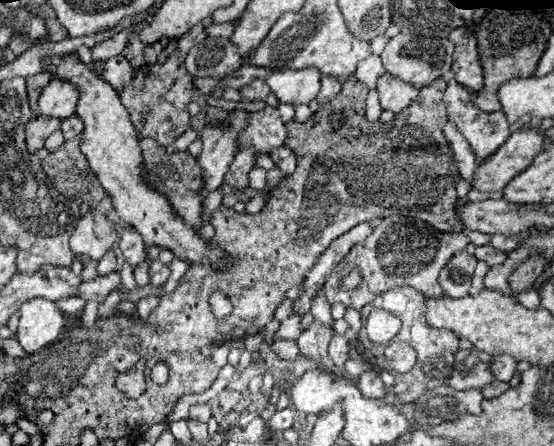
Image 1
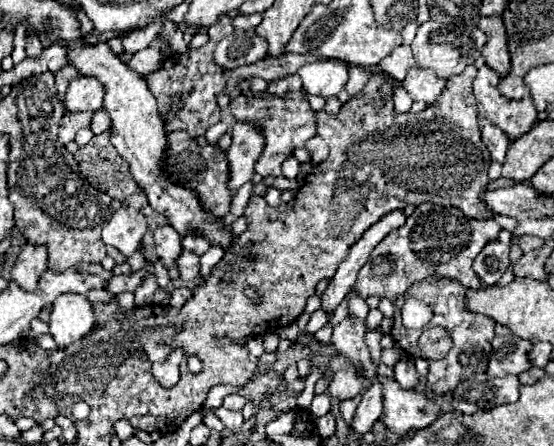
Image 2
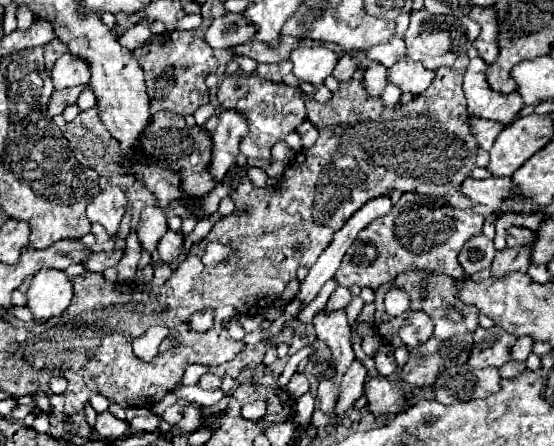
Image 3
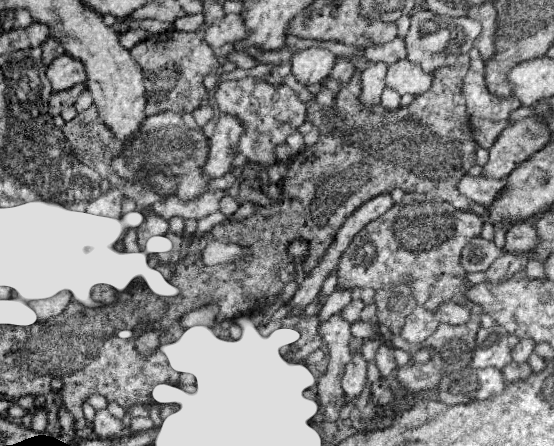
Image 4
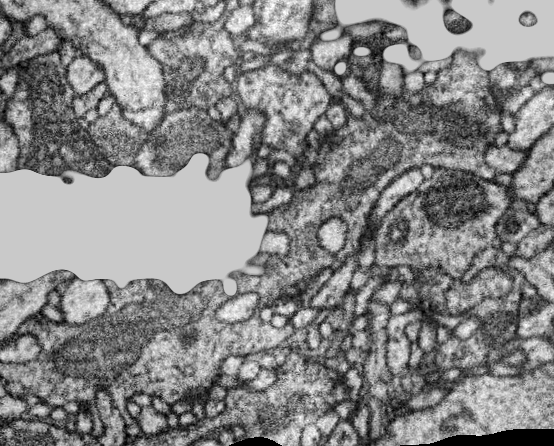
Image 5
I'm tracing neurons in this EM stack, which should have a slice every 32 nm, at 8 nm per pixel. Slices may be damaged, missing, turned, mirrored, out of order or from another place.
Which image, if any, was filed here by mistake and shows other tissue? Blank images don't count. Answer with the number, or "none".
none

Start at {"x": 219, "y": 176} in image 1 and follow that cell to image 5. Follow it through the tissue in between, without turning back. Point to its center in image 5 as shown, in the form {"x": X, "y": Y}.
{"x": 246, "y": 149}

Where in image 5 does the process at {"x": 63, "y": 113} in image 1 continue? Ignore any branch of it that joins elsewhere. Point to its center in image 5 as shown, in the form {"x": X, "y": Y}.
{"x": 84, "y": 74}

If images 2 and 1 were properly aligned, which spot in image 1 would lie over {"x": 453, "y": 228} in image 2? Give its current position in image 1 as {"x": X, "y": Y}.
{"x": 420, "y": 241}

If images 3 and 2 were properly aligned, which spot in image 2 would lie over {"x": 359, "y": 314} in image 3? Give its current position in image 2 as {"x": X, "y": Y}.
{"x": 378, "y": 327}

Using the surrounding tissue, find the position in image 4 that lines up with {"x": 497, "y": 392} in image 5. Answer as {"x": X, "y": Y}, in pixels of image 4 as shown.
{"x": 450, "y": 420}

